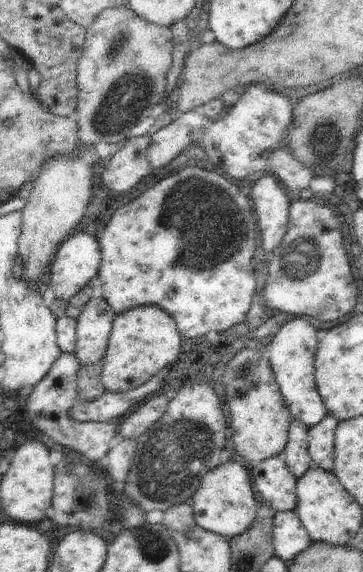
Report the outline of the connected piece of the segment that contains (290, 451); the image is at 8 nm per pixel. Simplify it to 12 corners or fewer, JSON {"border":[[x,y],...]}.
{"border":[[294,419],[280,455],[296,479],[311,466],[309,430]]}

